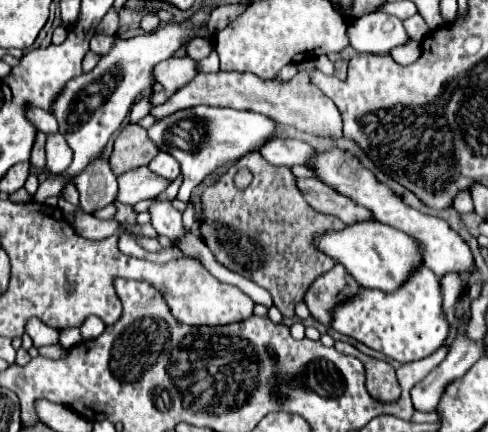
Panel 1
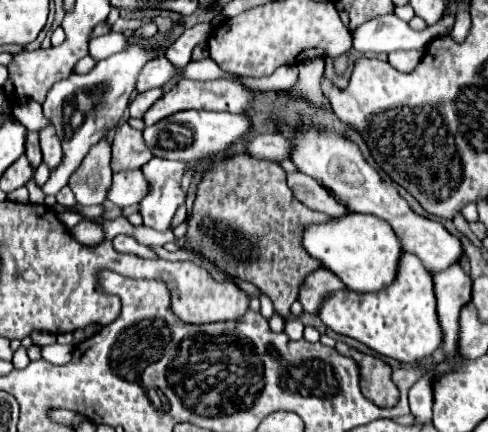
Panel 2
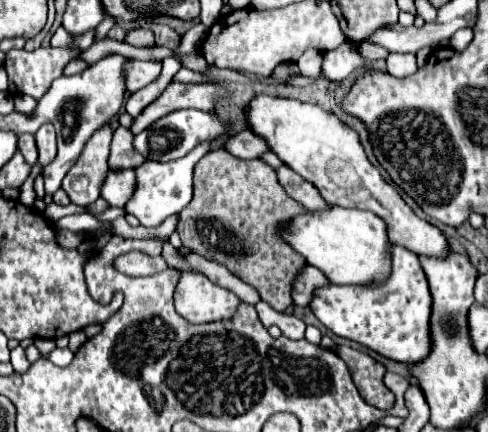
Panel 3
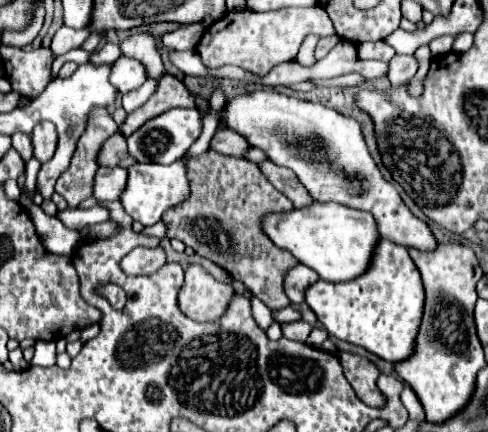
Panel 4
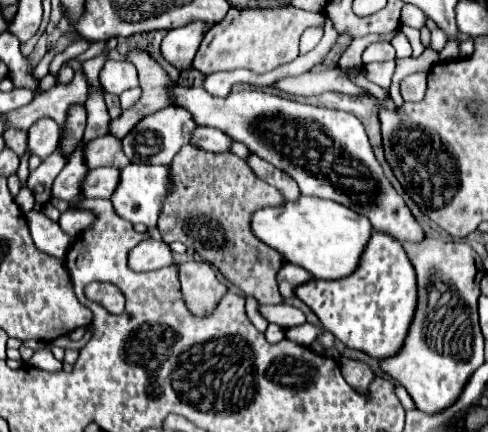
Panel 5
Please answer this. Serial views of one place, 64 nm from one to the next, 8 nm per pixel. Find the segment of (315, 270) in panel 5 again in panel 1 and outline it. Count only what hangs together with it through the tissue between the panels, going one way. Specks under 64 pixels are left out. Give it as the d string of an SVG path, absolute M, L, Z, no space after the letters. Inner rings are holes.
M360 220L360 222L348 224L346 228L338 232L326 232L320 236L314 236L314 244L320 252L336 260L336 264L344 266L362 288L392 292L400 284L404 284L404 280L410 276L410 272L418 264L422 264L418 244L410 236L376 220Z

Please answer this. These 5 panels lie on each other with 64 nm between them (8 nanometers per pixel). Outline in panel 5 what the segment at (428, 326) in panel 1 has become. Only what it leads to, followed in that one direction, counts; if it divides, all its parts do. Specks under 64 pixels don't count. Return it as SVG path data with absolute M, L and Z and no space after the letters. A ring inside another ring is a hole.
M372 232L360 268L352 276L340 280L312 278L300 284L294 292L322 322L348 348L362 350L374 358L394 356L408 334L416 310L416 272L398 240L384 232Z

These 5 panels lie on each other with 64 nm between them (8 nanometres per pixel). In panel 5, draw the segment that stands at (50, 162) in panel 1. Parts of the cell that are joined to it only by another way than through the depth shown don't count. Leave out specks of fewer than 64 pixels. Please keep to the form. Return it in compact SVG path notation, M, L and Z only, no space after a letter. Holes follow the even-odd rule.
M48 118L38 120L28 130L28 146L32 154L40 156L42 160L48 158L58 148L58 138L60 138L60 126Z

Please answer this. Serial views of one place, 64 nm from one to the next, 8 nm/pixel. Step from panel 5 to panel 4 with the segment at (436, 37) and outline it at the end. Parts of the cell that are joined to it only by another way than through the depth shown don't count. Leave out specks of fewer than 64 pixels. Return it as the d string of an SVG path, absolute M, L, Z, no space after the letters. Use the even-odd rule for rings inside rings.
M441 36L433 39L429 48L431 50L432 56L441 56L451 51L452 45L454 43L455 36Z

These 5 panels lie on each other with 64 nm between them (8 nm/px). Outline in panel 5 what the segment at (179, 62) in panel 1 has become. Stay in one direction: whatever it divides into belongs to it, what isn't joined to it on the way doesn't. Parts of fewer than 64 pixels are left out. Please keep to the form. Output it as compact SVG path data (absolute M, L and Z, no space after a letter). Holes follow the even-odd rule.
M108 60L100 70L100 84L108 94L122 94L128 88L138 86L138 74L132 62Z

